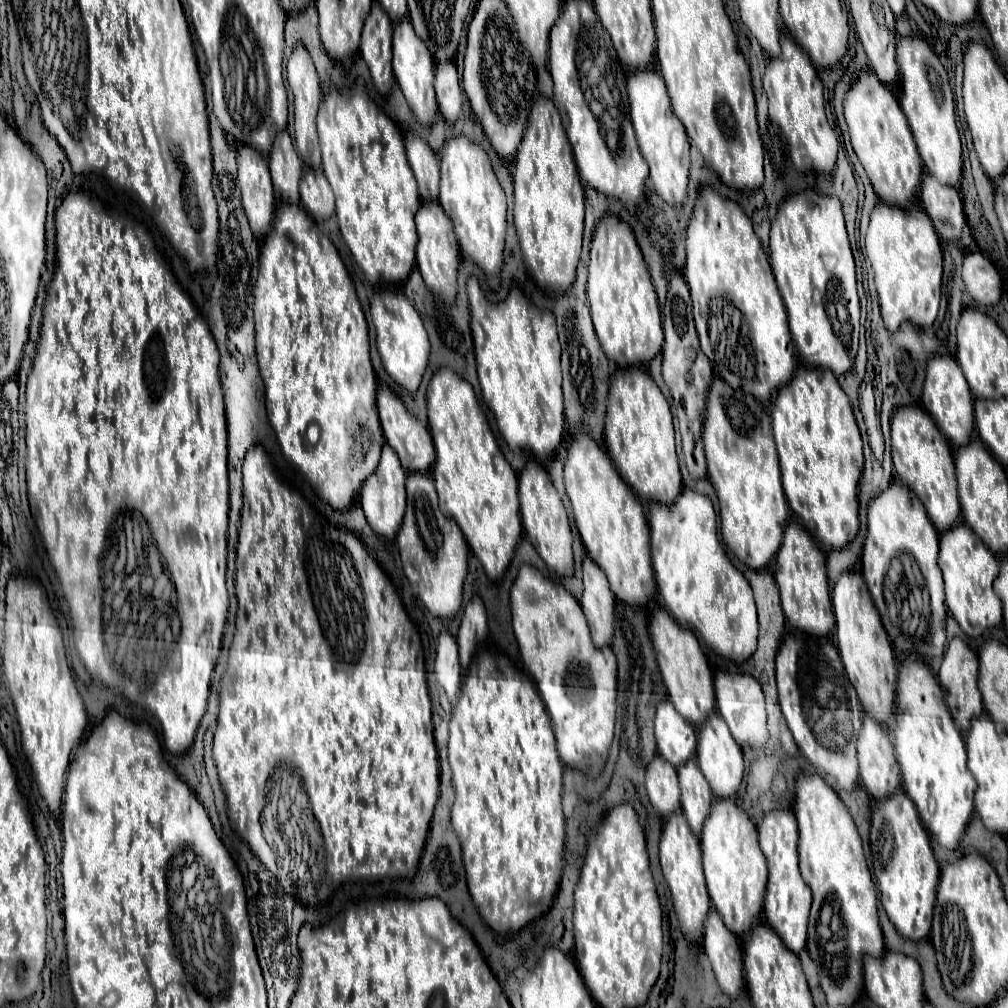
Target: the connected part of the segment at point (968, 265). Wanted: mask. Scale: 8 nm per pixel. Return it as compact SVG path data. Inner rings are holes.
M967 251L961 277L965 291L983 305L995 305L1001 299L1001 277L991 261L979 251Z

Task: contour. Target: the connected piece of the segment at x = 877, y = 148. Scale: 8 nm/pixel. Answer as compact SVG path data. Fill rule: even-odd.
M863 71L845 95L845 119L849 125L851 145L859 157L871 185L881 201L895 207L907 207L917 195L923 165L915 149L911 129L901 113L893 93L871 73Z

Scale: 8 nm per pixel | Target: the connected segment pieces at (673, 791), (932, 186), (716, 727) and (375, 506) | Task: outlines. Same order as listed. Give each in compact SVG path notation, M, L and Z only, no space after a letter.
M655 757L645 773L645 789L649 801L659 817L669 817L679 809L679 781L677 769L663 757Z
M925 173L921 183L921 205L933 221L941 241L959 239L965 225L965 213L957 189L941 185L935 177Z
M711 713L703 725L699 725L697 735L697 763L705 779L709 781L709 787L713 789L713 795L717 799L733 799L741 787L743 779L743 753L741 747L733 741L729 729L725 729L725 721L719 717L719 713Z
M383 445L383 453L381 453L381 461L379 461L377 471L363 483L361 493L359 493L359 503L361 503L361 509L365 511L367 523L377 533L377 537L383 541L385 547L395 539L397 529L403 521L403 513L405 513L405 477L407 477L407 473L399 463L397 453L389 445Z

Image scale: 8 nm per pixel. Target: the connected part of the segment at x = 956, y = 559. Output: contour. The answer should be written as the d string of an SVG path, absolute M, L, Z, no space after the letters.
M957 523L953 529L941 535L939 543L939 567L945 583L945 605L949 615L969 637L979 637L983 631L1001 623L1001 599L993 589L999 563L995 555L981 543L981 539L965 525Z

